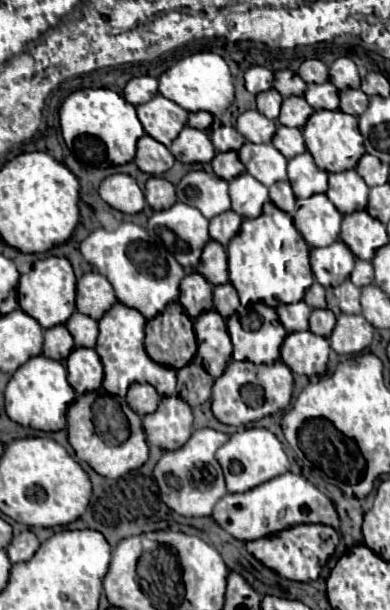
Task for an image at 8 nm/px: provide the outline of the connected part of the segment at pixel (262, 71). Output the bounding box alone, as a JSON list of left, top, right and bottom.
[245,67,273,93]

